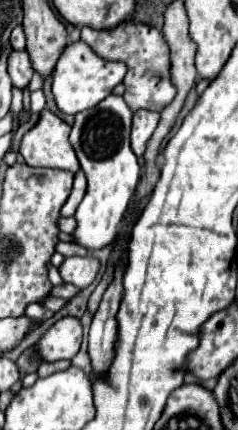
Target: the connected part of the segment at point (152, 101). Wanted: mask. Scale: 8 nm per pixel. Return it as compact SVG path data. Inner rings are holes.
M128 19L112 31L96 31L92 27L82 27L82 41L90 45L100 57L122 61L128 65L130 81L124 81L124 87L126 87L124 101L132 111L138 111L138 109L162 111L174 99L176 89L170 83L168 45L164 43L162 33L158 29L138 23L134 19Z

